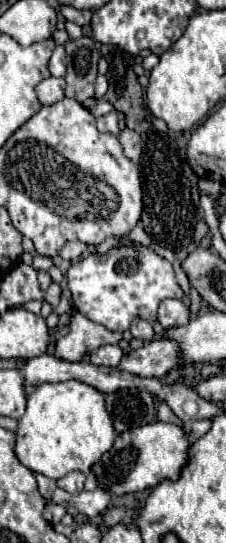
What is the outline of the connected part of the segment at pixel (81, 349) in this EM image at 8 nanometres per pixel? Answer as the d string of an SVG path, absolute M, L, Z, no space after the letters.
M74 313L70 333L56 343L56 357L64 361L82 361L88 353L102 345L118 345L122 341L120 331L112 331L88 317Z

